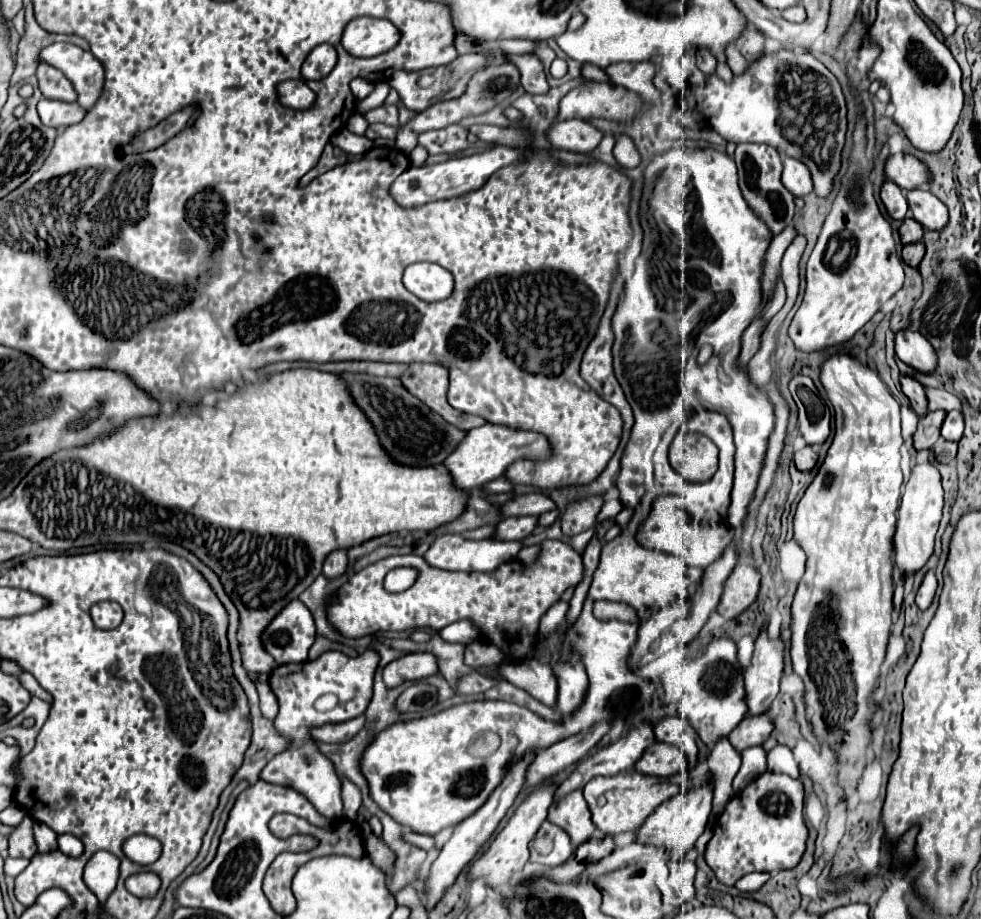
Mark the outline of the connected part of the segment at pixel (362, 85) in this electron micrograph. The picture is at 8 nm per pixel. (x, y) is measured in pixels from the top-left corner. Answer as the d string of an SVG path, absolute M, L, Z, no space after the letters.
M354 78L350 86L352 86L352 92L354 92L354 96L356 96L358 102L364 100L374 90L374 84L372 82L366 82L364 78Z

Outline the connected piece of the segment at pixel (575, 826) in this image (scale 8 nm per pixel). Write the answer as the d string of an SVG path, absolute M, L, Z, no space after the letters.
M580 788L566 794L554 806L550 806L548 820L560 826L562 830L566 830L574 846L586 842L586 838L590 838L596 830L596 826L590 822L590 810L586 806L586 800Z

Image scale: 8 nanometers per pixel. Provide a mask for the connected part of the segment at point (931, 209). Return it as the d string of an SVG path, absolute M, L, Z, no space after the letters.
M908 190L906 202L912 218L922 224L922 228L938 230L948 222L948 208L932 196L928 190Z

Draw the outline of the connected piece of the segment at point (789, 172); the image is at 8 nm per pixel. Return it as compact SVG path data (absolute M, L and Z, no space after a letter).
M782 156L782 184L786 186L786 190L790 194L794 194L796 198L804 198L806 194L812 192L812 180L810 180L810 172L806 170L806 166L802 166L802 162L794 160L794 158L786 158Z

